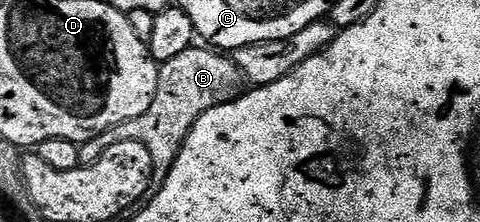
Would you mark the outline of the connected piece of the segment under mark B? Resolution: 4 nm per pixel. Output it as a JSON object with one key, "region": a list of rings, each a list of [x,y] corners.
{"region":[[[196,44],[190,50],[181,52],[181,56],[173,56],[173,60],[160,65],[157,92],[146,112],[80,145],[79,165],[93,164],[113,144],[136,142],[145,144],[145,148],[149,148],[149,156],[153,156],[155,171],[151,177],[152,183],[166,183],[168,172],[175,169],[177,156],[183,152],[185,140],[191,136],[193,124],[219,106],[238,103],[244,94],[245,79],[234,57]]]}

